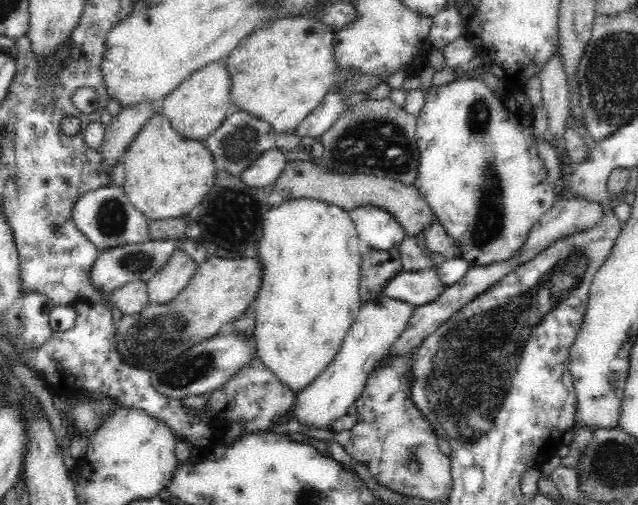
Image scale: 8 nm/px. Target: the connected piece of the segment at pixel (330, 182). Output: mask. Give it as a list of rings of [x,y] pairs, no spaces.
[[[294,155],[272,185],[280,200],[310,198],[330,205],[337,205],[348,213],[357,207],[377,207],[393,216],[409,235],[417,235],[435,221],[433,211],[426,204],[414,185],[365,174],[325,172],[325,168],[300,155]]]

